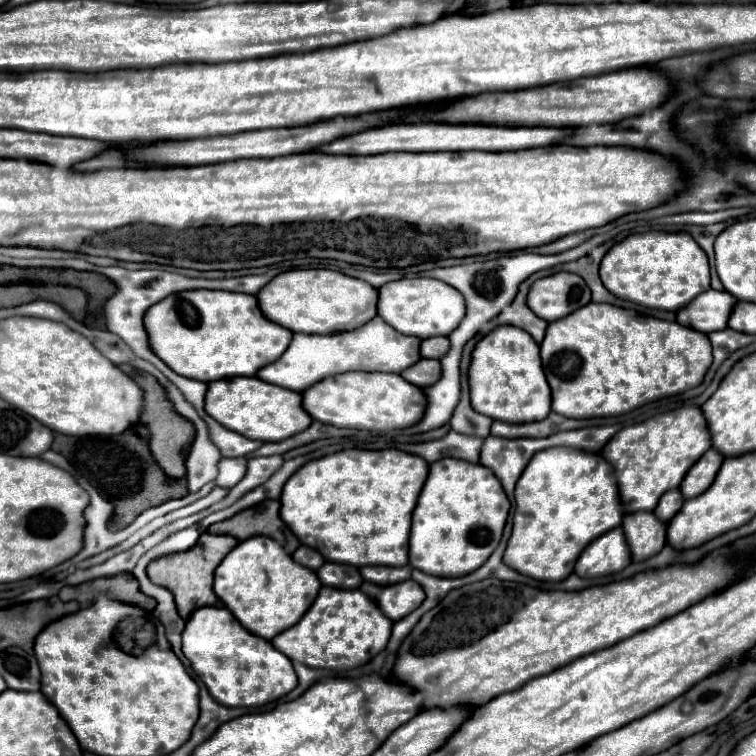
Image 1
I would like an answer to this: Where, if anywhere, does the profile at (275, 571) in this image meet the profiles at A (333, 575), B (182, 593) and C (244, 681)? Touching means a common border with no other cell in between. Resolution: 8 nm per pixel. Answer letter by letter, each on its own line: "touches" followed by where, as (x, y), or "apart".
A: touches (319, 578)
B: touches (214, 573)
C: touches (244, 626)

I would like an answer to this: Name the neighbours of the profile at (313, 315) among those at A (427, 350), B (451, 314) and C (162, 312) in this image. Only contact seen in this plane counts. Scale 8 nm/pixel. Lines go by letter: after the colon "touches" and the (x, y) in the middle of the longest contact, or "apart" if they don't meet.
A: apart
B: touches (376, 301)
C: touches (271, 320)

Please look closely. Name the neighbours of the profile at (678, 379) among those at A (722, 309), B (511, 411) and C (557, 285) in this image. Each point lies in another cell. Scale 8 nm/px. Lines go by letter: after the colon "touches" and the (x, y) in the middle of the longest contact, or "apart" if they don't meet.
A: touches (691, 328)
B: touches (545, 376)
C: touches (570, 313)

